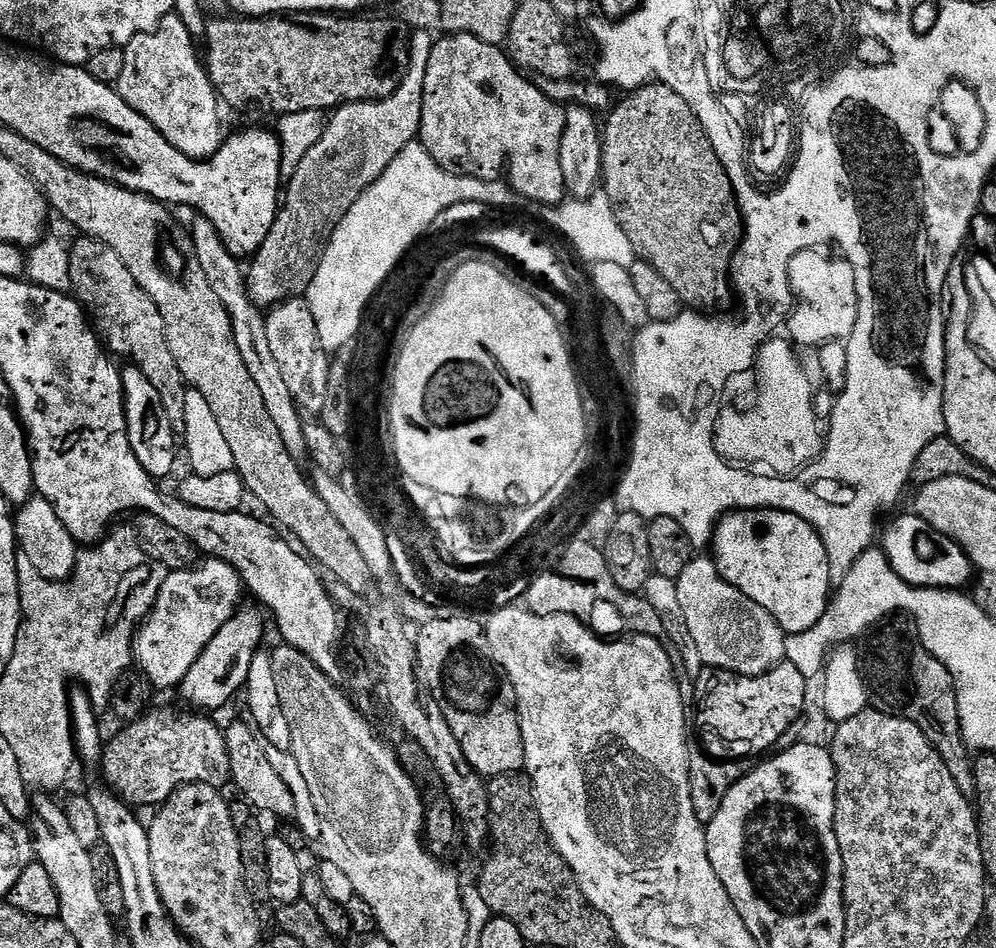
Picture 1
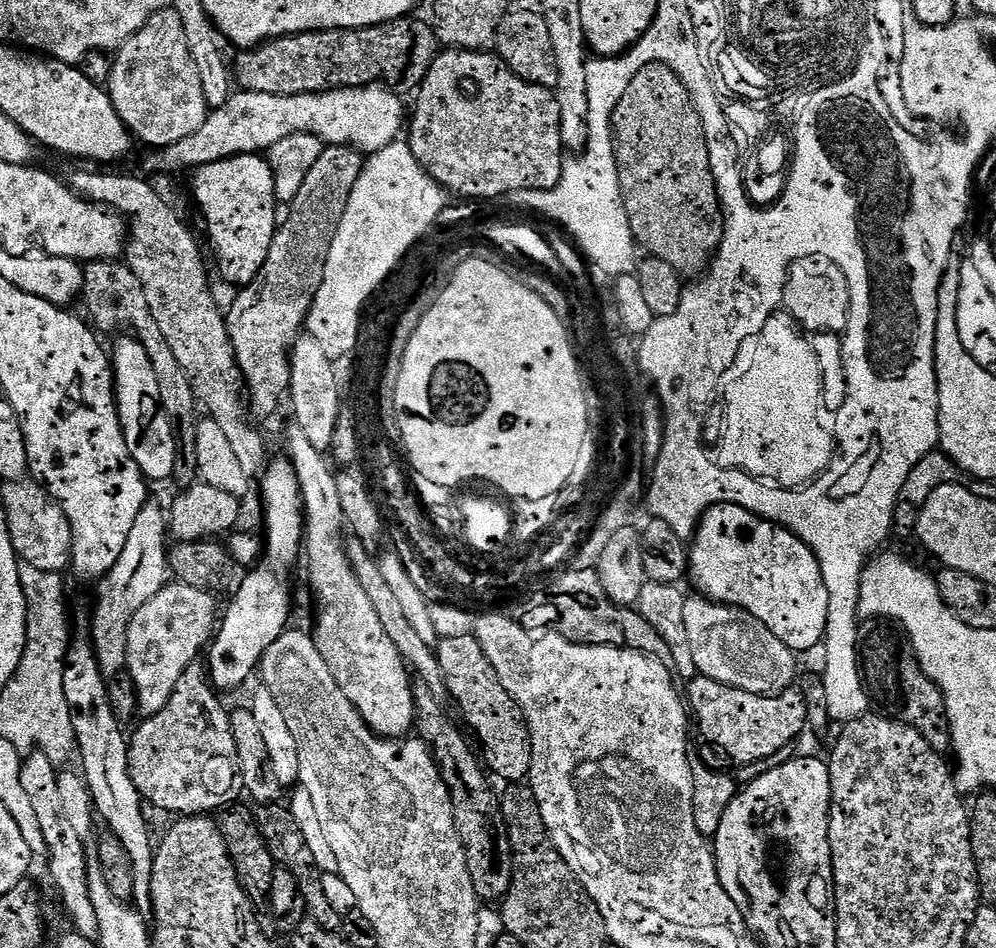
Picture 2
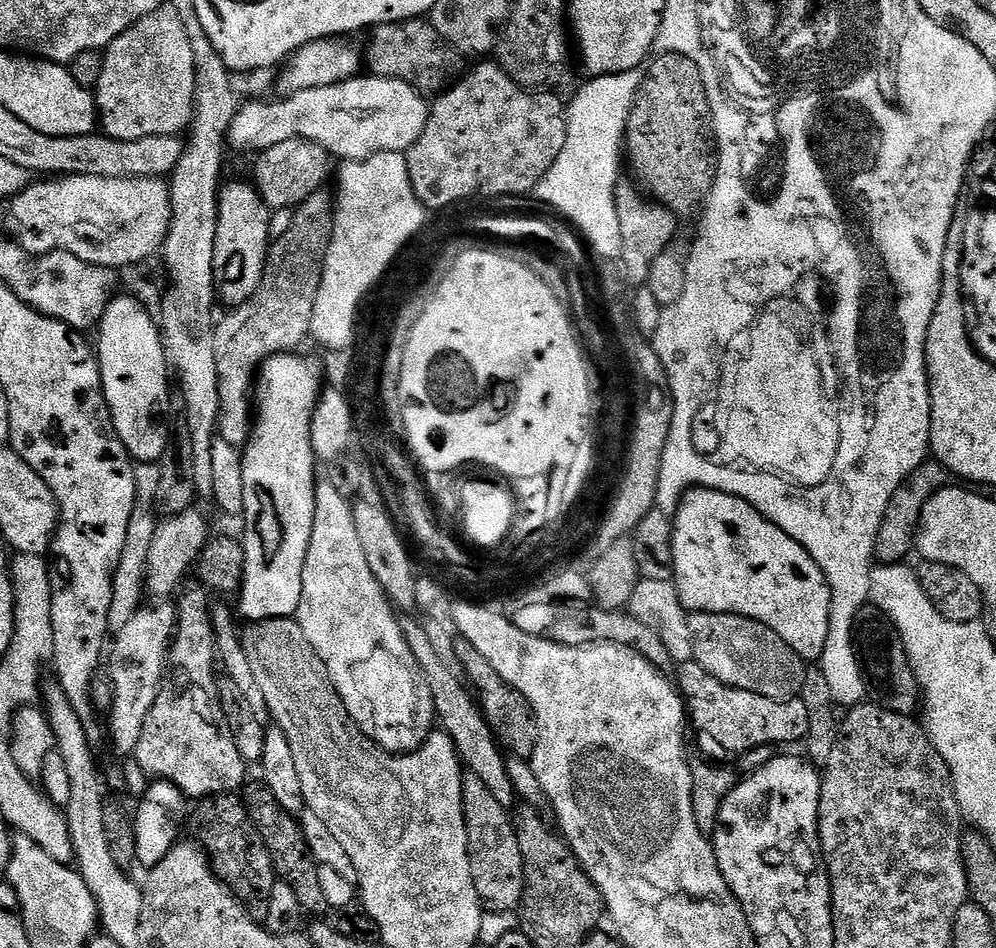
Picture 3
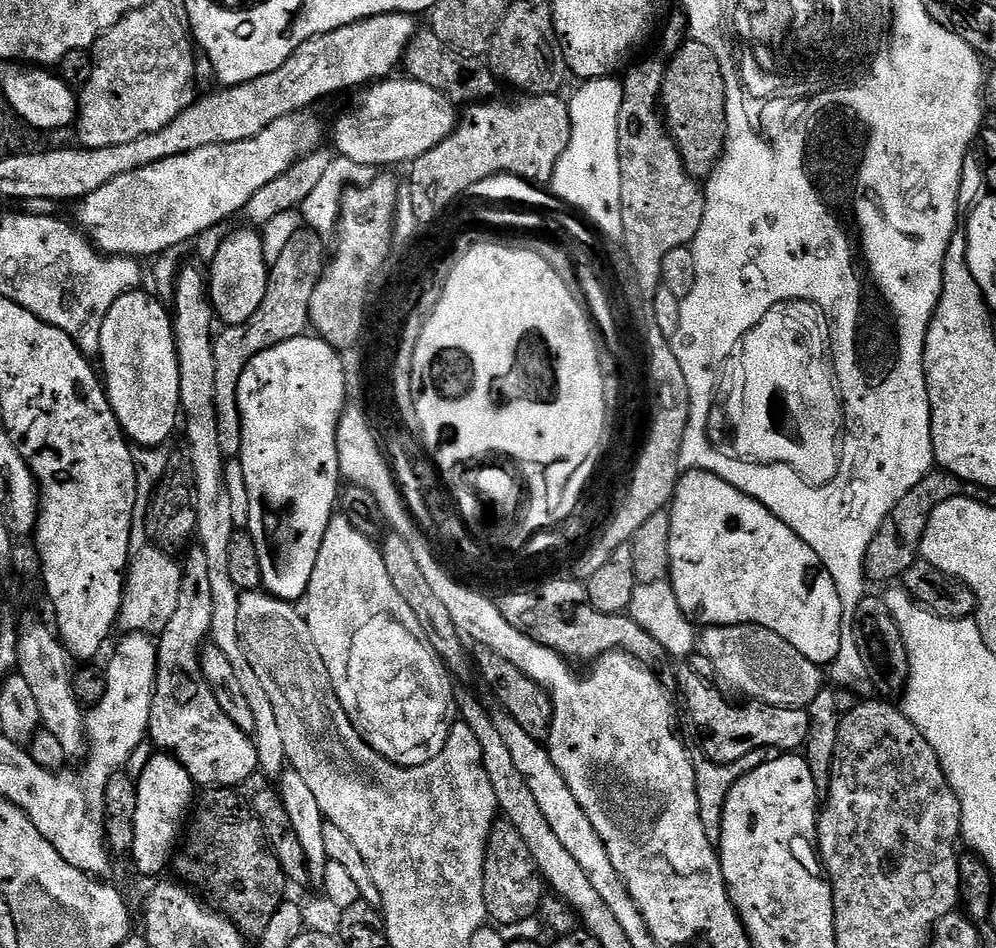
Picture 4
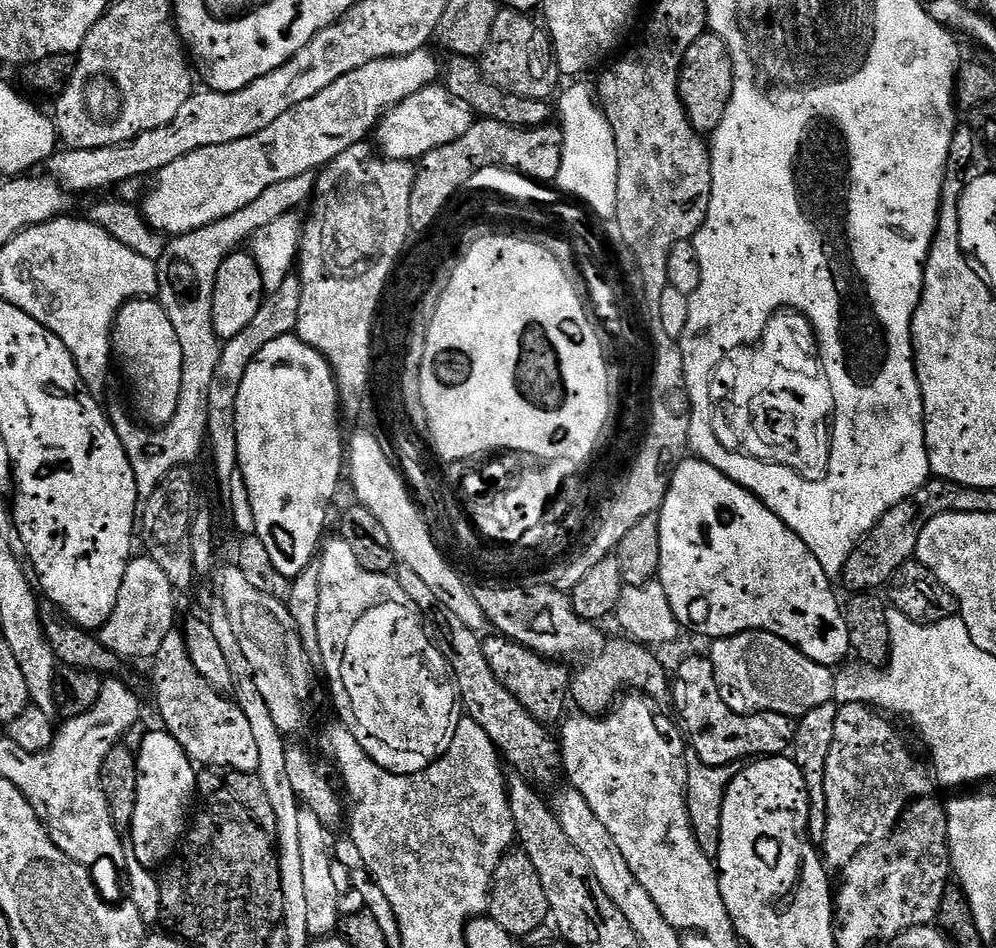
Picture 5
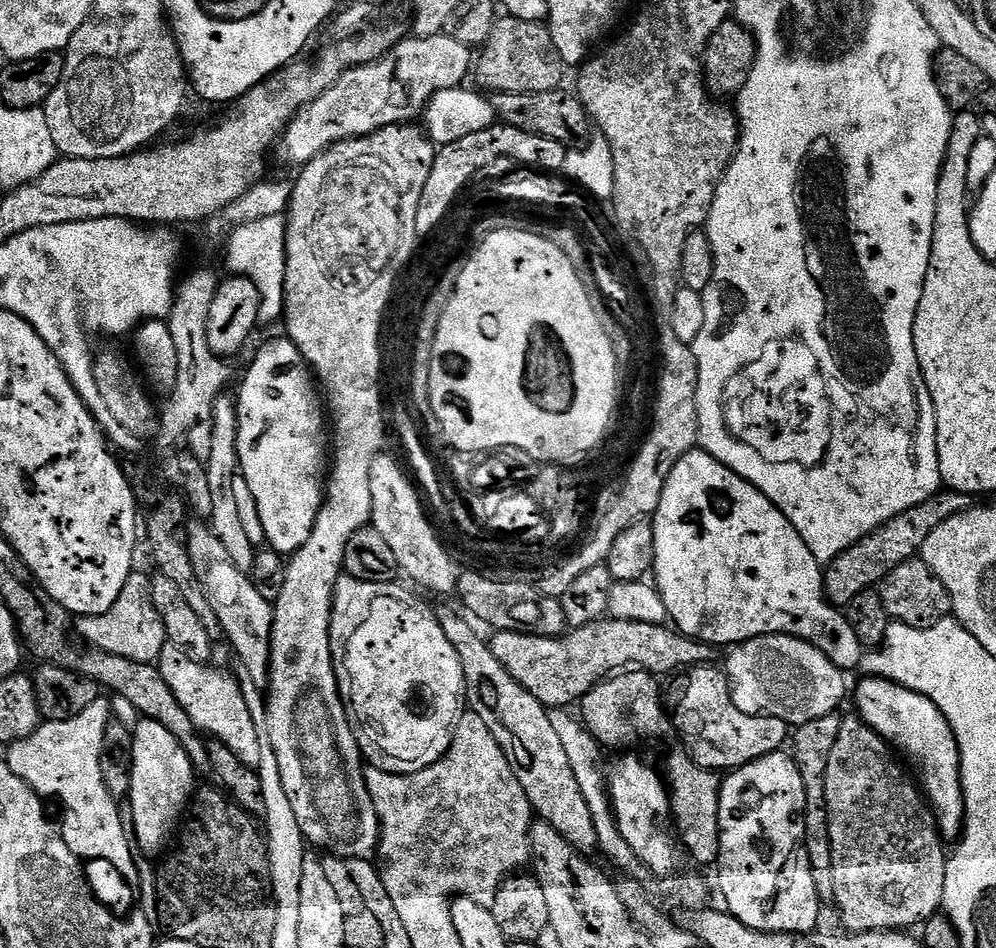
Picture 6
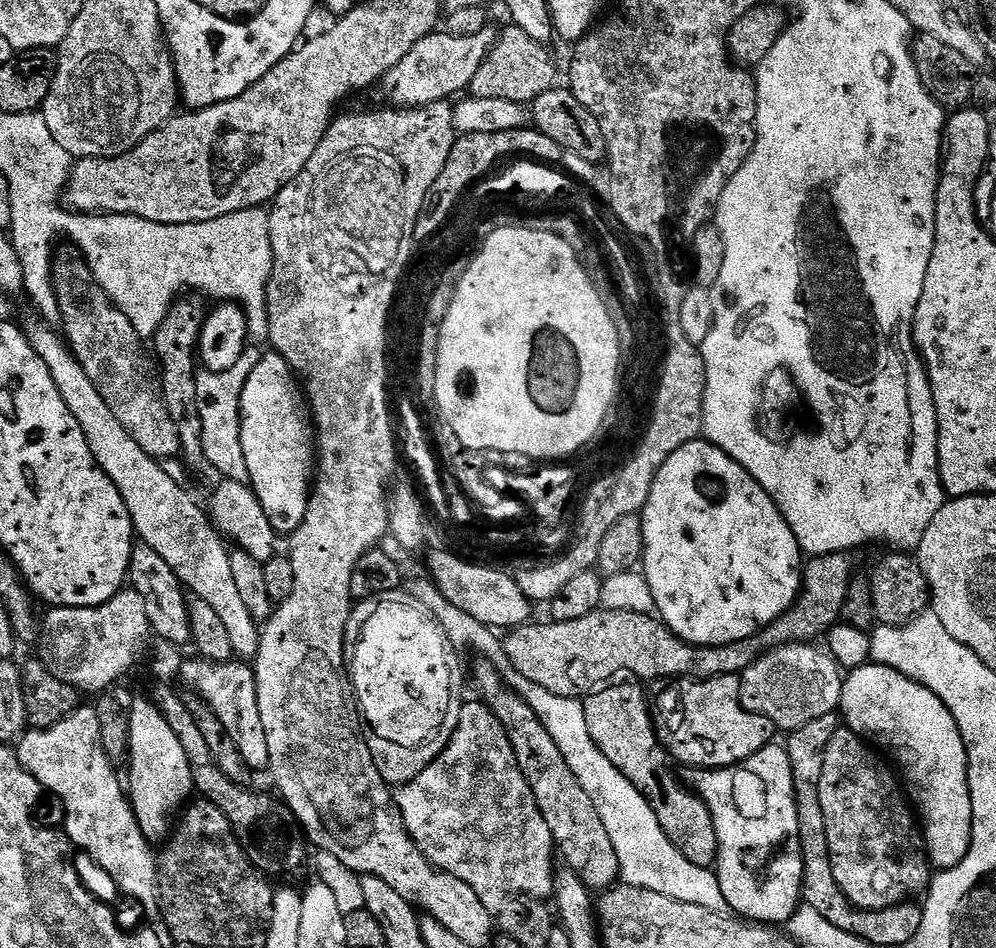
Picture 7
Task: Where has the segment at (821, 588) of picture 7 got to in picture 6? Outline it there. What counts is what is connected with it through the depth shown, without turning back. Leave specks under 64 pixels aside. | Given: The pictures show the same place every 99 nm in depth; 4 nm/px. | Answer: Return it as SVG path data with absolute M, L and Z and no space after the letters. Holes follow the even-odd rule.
M941 490L926 502L890 518L890 522L863 536L854 546L835 556L823 569L824 594L829 604L834 604L841 610L847 609L854 597L875 589L890 574L890 570L913 559L926 538L930 538L930 534L934 534L934 530L938 530L938 526L942 526L946 518L954 518L960 512L967 512L973 504L973 497L969 493ZM605 618L598 622L590 622L590 626L573 628L565 631L563 636L535 636L525 632L498 632L493 631L488 640L488 649L502 662L502 666L538 702L542 702L549 710L564 710L575 705L581 696L601 680L607 680L609 676L628 670L635 666L637 669L652 673L657 678L664 678L667 672L676 672L695 668L697 666L708 666L713 663L717 649L711 644L701 644L698 640L691 640L689 636L683 636L677 632L675 627L664 624L647 624L646 622L626 622L625 620L614 620Z

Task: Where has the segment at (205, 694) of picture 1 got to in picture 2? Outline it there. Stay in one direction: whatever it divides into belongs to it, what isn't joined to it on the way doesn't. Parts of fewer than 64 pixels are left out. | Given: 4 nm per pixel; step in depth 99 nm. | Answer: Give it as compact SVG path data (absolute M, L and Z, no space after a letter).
M272 458L258 483L260 496L264 499L262 555L251 570L245 571L248 573L245 574L244 581L237 586L228 609L225 612L223 609L214 639L206 648L206 667L213 685L220 690L240 688L254 676L265 649L289 627L288 615L292 612L287 576L291 574L296 559L301 559L306 519L298 474L291 460Z

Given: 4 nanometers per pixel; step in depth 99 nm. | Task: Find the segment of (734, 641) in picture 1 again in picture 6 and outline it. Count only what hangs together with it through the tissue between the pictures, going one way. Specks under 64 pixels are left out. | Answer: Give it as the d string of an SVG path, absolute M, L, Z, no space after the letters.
M759 636L753 640L747 640L741 644L735 645L731 649L732 652L728 656L728 664L726 663L726 671L728 674L728 685L732 691L732 701L734 706L738 706L738 710L742 710L742 714L750 714L751 716L769 716L770 718L782 718L782 722L786 722L789 726L799 726L806 722L814 722L814 718L822 718L826 714L837 711L844 700L844 695L849 695L850 684L848 688L848 680L845 669L834 666L834 662L826 655L822 654L822 650L815 648L810 642L800 640L797 636Z

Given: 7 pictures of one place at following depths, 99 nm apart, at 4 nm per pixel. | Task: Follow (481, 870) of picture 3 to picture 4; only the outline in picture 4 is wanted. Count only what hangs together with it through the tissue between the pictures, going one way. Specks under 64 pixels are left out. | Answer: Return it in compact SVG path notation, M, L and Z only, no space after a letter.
M497 819L492 826L492 833L488 835L484 855L484 901L488 920L500 926L522 922L537 915L545 899L546 885L530 849L526 847L526 842L522 842L522 834L518 834L518 830L514 830L514 826L508 820Z

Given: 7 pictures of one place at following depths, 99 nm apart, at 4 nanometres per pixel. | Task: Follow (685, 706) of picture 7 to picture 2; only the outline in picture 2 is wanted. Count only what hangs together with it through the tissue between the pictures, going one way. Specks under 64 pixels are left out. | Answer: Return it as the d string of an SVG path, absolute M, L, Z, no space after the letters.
M698 674L687 681L686 704L701 738L714 751L740 764L752 764L782 751L800 731L805 731L808 723L804 693L796 686L779 694L763 696Z

